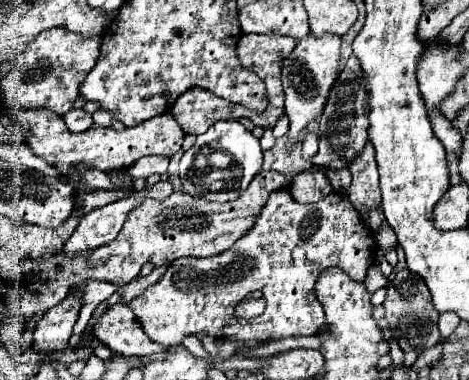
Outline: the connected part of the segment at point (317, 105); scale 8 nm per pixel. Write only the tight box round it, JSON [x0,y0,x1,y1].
[281,34,341,142]

